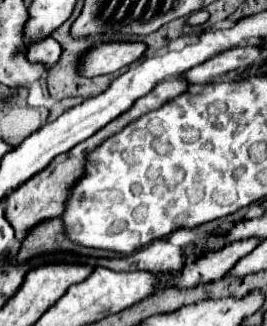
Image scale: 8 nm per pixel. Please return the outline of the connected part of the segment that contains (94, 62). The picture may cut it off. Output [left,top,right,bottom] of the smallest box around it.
[80,43,146,77]

